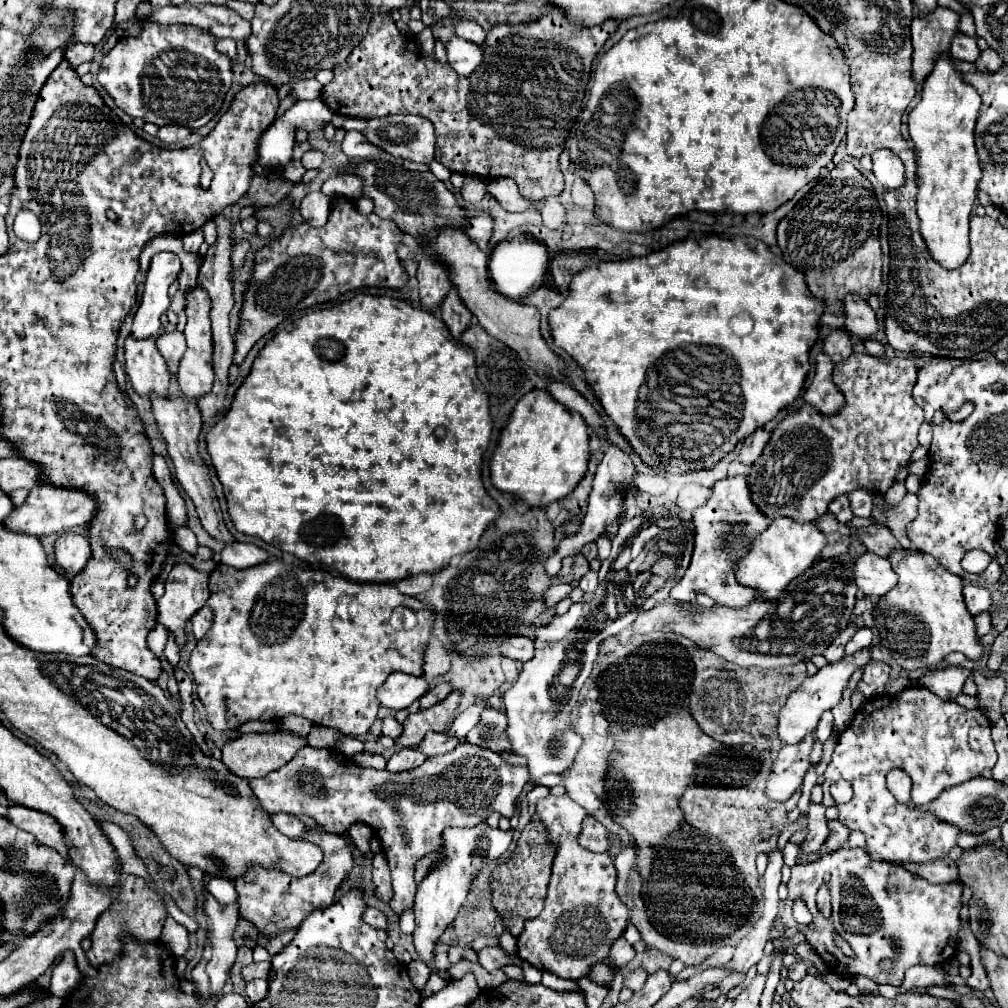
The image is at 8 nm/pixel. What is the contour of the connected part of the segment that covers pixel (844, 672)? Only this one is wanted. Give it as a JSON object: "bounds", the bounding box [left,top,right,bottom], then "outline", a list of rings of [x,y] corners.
{"bounds":[776,651,870,745],"outline":[[[860,651],[860,655],[844,657],[838,663],[830,663],[830,665],[822,667],[816,675],[808,677],[796,691],[792,691],[786,705],[776,713],[776,719],[778,719],[776,733],[778,733],[780,743],[794,745],[794,743],[800,743],[808,733],[814,733],[822,713],[842,701],[842,691],[848,685],[848,679],[854,673],[854,669],[864,669],[864,665],[868,661],[870,661],[870,651]]]}

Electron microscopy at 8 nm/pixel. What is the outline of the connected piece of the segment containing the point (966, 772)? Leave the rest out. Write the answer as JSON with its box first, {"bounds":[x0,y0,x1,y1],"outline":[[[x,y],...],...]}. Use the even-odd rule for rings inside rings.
{"bounds":[822,687,996,863],"outline":[[[908,687],[896,695],[886,693],[868,699],[864,707],[856,711],[850,725],[838,735],[832,761],[824,771],[822,805],[836,807],[840,823],[844,823],[848,829],[858,829],[866,835],[866,853],[870,857],[890,863],[904,863],[904,861],[928,863],[938,857],[946,857],[948,851],[956,845],[956,837],[960,835],[960,831],[956,827],[948,827],[946,823],[932,819],[932,815],[928,815],[920,807],[934,801],[944,789],[976,777],[976,771],[992,769],[994,763],[996,763],[996,749],[990,737],[990,723],[980,709],[968,711],[954,701],[944,701],[936,697],[926,687]],[[892,769],[902,769],[910,775],[912,779],[910,803],[896,801],[894,795],[886,789],[886,773]],[[840,779],[848,781],[854,789],[854,797],[844,805],[836,805],[828,791],[830,783]]]}

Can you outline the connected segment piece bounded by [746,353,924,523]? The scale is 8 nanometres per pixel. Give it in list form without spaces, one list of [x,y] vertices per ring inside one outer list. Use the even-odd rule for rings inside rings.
[[[852,353],[846,361],[838,363],[838,365],[834,367],[834,375],[832,375],[834,385],[836,385],[838,391],[844,395],[844,405],[838,409],[838,413],[836,413],[836,415],[824,415],[824,413],[820,415],[820,411],[818,411],[816,407],[804,403],[794,415],[788,415],[786,419],[782,419],[782,421],[774,427],[772,437],[770,437],[768,445],[764,447],[762,455],[752,463],[752,469],[750,469],[750,473],[746,475],[746,481],[748,481],[750,493],[752,493],[752,503],[756,503],[756,507],[760,509],[760,513],[766,515],[768,519],[790,517],[790,519],[794,519],[794,521],[798,521],[798,523],[810,523],[810,521],[818,519],[820,515],[824,515],[824,513],[828,511],[828,503],[830,503],[832,499],[836,499],[838,495],[848,495],[848,493],[852,493],[852,491],[856,491],[856,489],[868,489],[868,491],[872,491],[872,493],[886,493],[886,491],[892,487],[892,483],[896,481],[898,471],[900,471],[904,465],[910,463],[910,455],[912,455],[912,451],[918,447],[918,427],[920,427],[922,421],[924,421],[924,411],[916,405],[916,401],[914,401],[914,397],[912,397],[912,387],[914,387],[914,383],[916,383],[916,373],[918,373],[916,365],[908,361],[908,365],[904,367],[904,363],[900,365],[900,357],[894,357],[894,359],[888,359],[888,361],[886,361],[886,359],[882,359],[882,357],[872,357],[872,355],[868,355],[868,353]]]

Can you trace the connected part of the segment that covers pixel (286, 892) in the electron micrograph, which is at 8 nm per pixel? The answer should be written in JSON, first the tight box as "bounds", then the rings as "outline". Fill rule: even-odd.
{"bounds":[234,829,354,939],"outline":[[[306,829],[300,837],[302,841],[310,841],[322,847],[324,859],[320,867],[302,879],[296,877],[284,877],[282,871],[264,871],[262,865],[252,863],[244,875],[234,879],[234,887],[238,891],[238,903],[240,903],[240,917],[250,921],[258,929],[258,937],[274,939],[290,929],[298,929],[302,919],[306,919],[312,909],[330,907],[334,903],[334,893],[342,879],[350,875],[354,867],[352,853],[340,835],[326,835],[316,829]]]}

